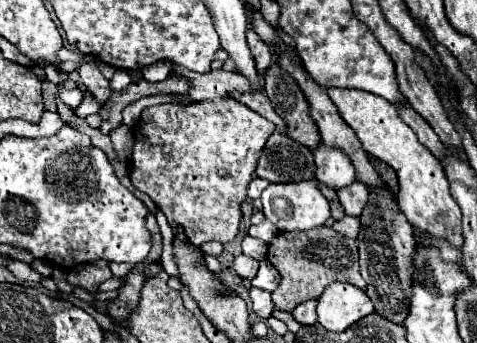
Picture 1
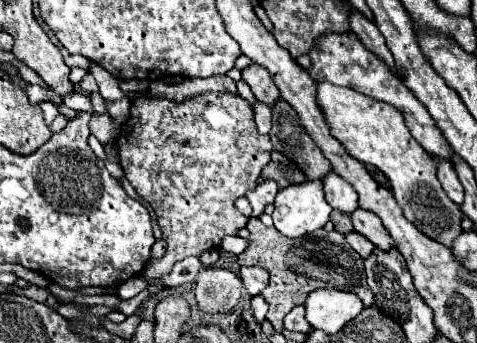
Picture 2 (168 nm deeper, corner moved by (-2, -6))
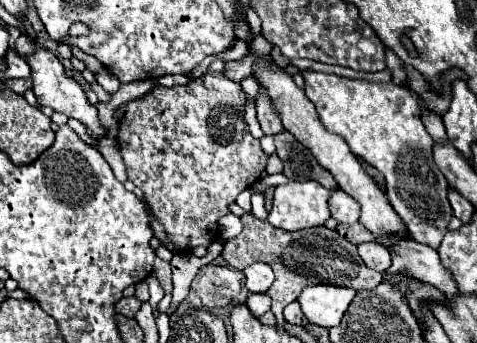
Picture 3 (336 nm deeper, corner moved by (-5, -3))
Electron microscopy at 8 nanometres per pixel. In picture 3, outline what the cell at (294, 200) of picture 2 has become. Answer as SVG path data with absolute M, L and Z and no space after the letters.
M317 181L285 183L275 187L275 203L269 223L283 231L299 231L323 225L331 215L327 207L331 191Z

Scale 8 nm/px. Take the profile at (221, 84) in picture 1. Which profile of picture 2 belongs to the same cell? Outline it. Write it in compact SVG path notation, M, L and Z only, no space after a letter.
M255 104L253 110L255 123L258 126L258 134L268 134L270 128L272 128L270 108L264 108L264 104Z

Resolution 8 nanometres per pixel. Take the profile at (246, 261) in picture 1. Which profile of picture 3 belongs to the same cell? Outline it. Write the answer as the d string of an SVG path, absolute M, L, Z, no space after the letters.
M249 265L243 269L245 273L245 287L251 293L265 293L273 281L273 269L269 265Z

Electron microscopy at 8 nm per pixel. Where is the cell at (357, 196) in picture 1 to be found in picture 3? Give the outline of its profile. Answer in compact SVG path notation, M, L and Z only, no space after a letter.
M415 239L396 240L391 250L392 264L387 271L396 273L399 269L407 269L413 277L427 281L427 285L435 285L441 293L447 297L453 297L457 293L457 285L453 281L453 275L449 269L445 269L439 261L439 255L435 249L417 243Z

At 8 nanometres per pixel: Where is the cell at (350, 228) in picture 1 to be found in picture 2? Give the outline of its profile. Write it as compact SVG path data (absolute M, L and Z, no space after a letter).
M350 232L346 238L348 238L348 244L350 244L362 258L368 258L368 256L372 254L372 250L374 250L372 242L366 240L364 236L360 236L358 232Z

